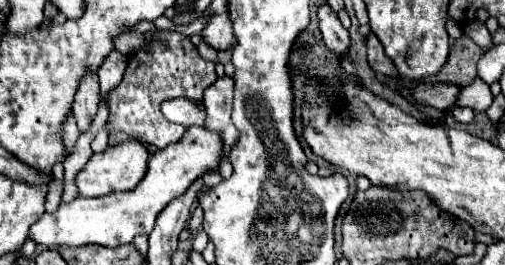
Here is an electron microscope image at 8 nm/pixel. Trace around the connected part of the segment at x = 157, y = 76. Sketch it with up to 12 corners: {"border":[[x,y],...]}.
{"border":[[146,33],[110,91],[110,131],[164,149],[184,129],[166,99],[202,93],[218,75],[190,37]]}

